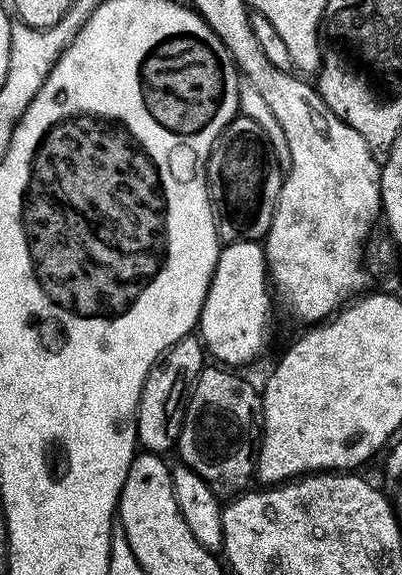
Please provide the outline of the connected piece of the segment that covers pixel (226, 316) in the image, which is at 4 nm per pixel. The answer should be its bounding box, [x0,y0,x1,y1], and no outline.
[199,239,271,369]

